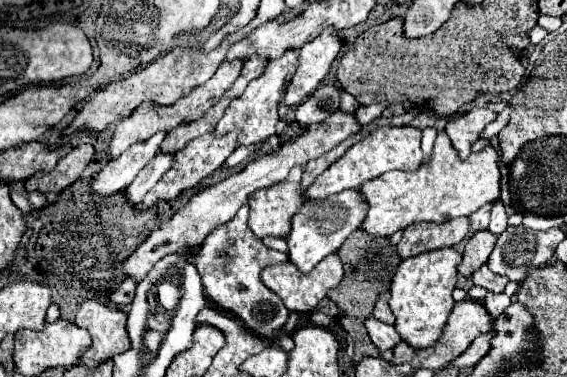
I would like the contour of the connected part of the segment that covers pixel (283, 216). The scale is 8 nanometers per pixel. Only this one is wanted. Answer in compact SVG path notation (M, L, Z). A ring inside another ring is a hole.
M295 167L293 171L289 171L285 181L273 185L269 189L259 189L259 191L251 193L249 227L257 237L287 237L289 235L293 215L297 215L309 203L309 199L301 191L301 175L303 175L303 167Z

